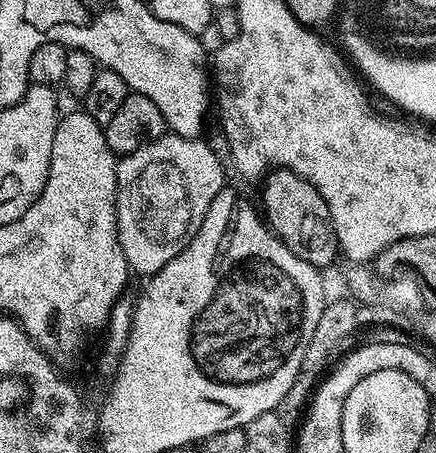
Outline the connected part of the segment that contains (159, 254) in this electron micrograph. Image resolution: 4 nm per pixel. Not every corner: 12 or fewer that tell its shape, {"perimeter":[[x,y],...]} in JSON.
{"perimeter":[[162,135],[116,166],[120,249],[154,275],[224,190],[209,142]]}

